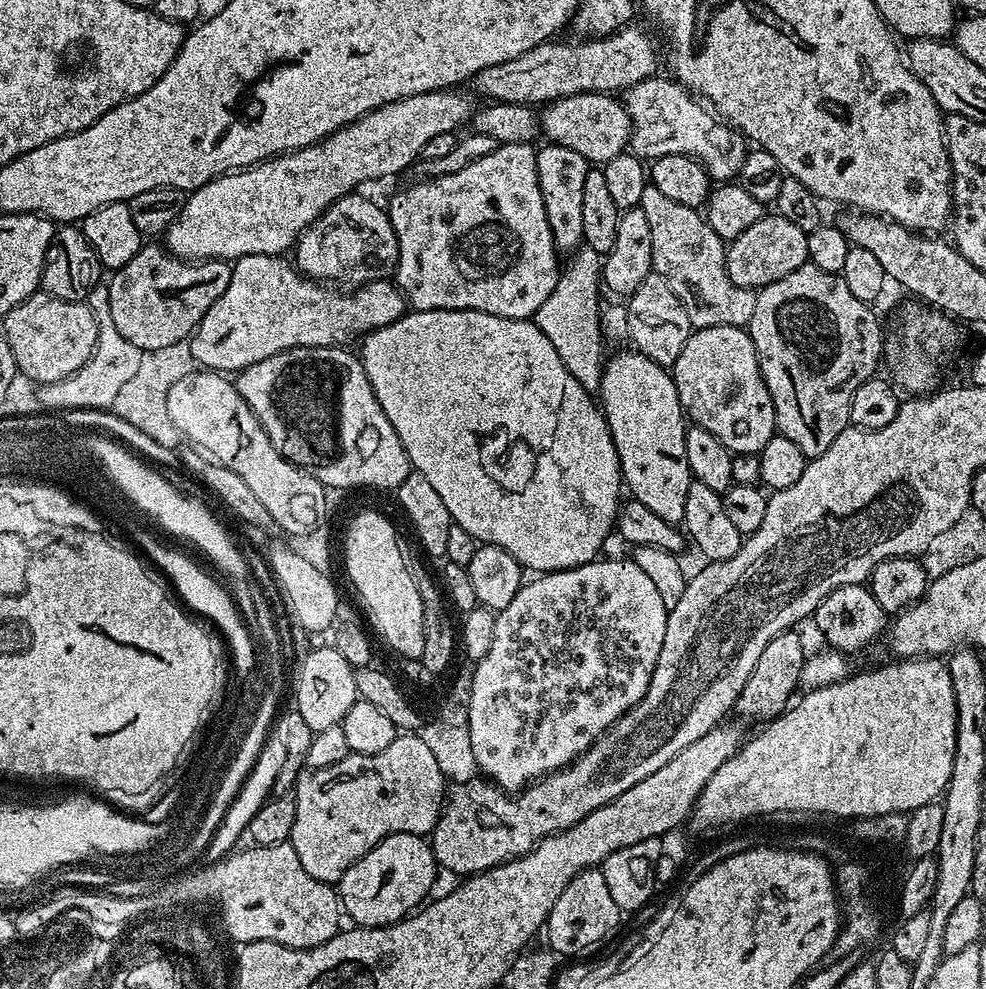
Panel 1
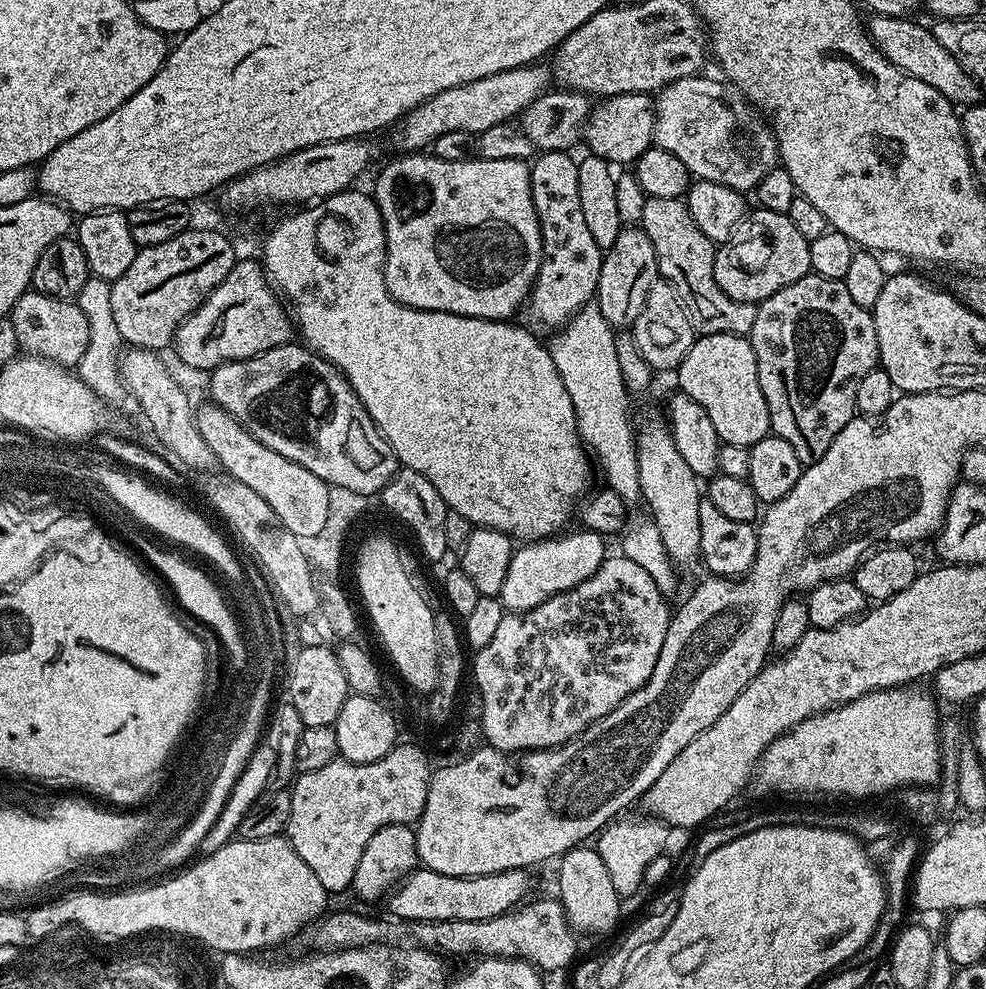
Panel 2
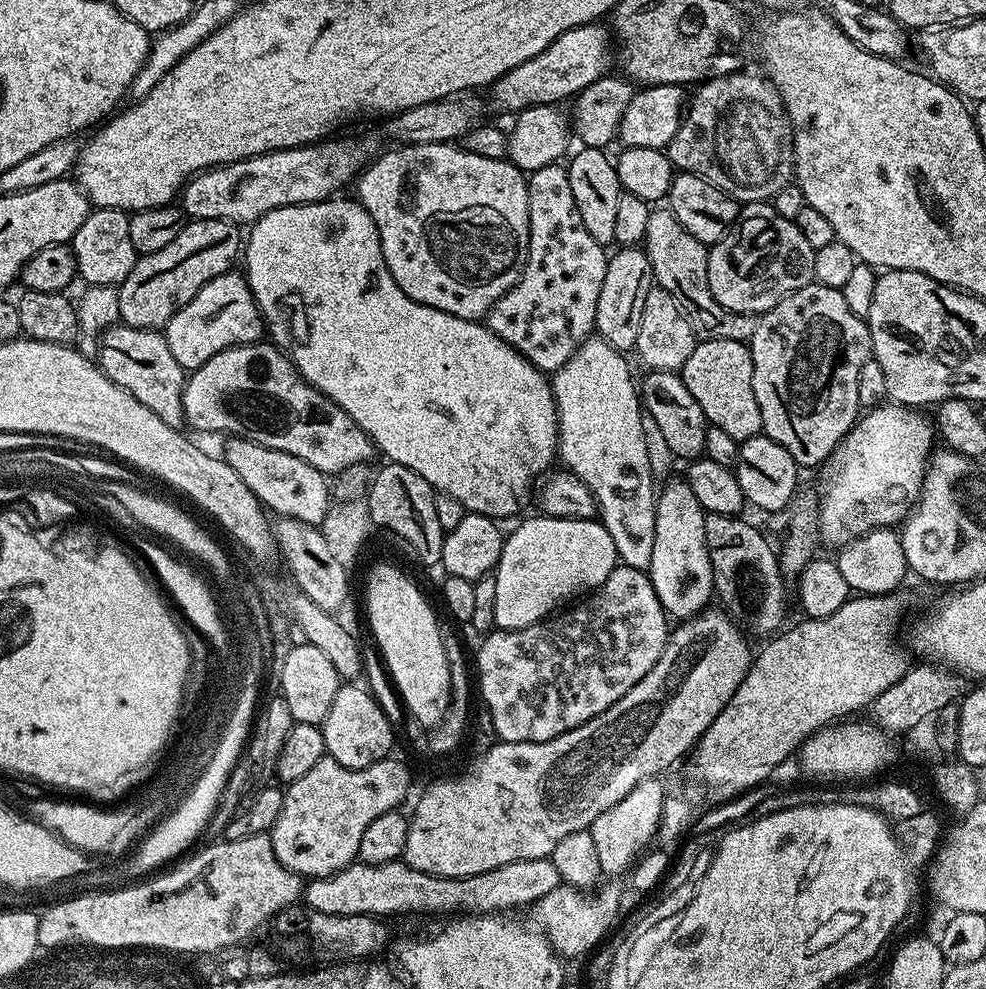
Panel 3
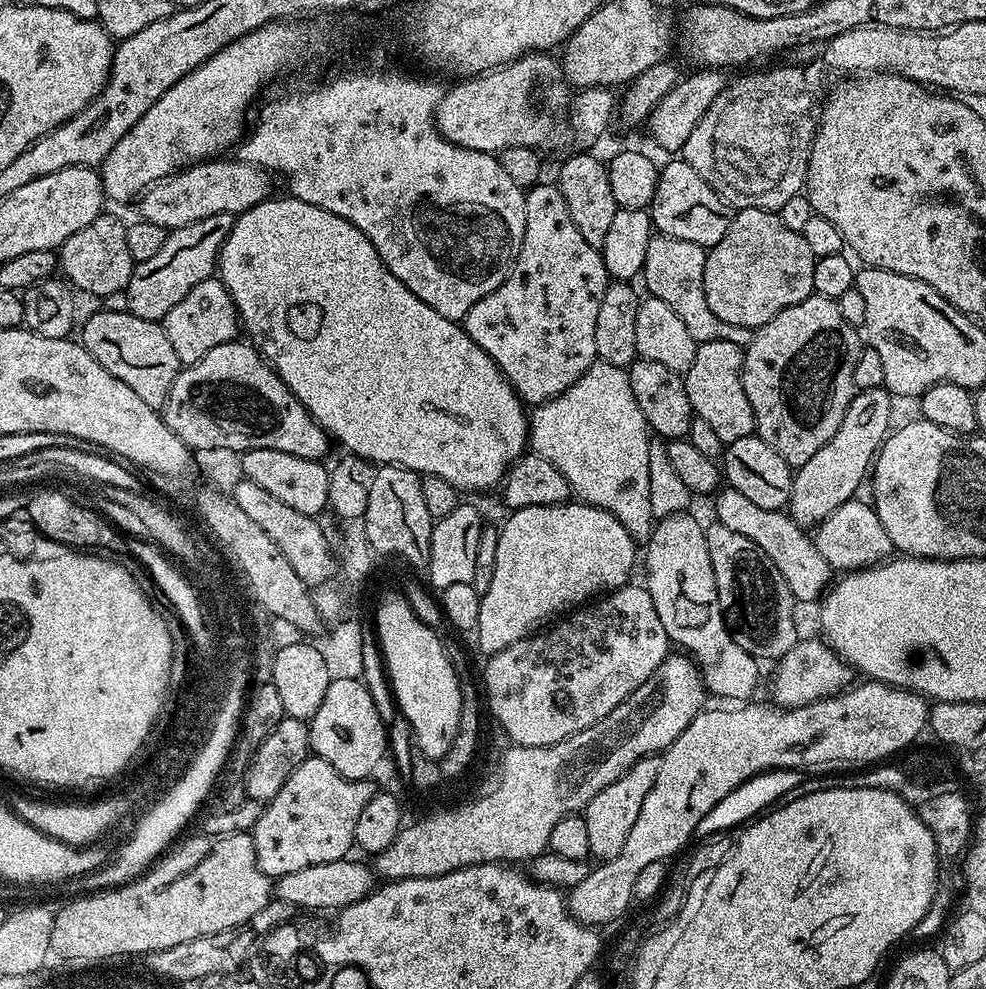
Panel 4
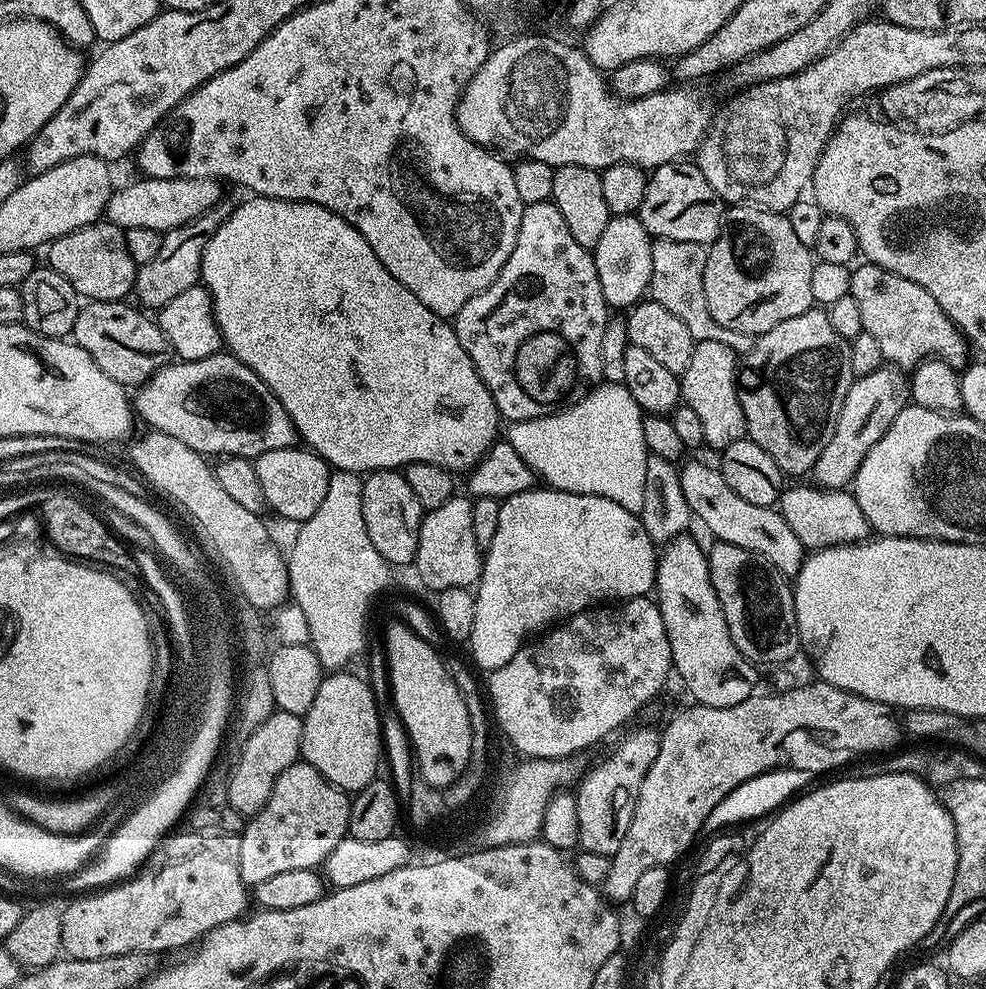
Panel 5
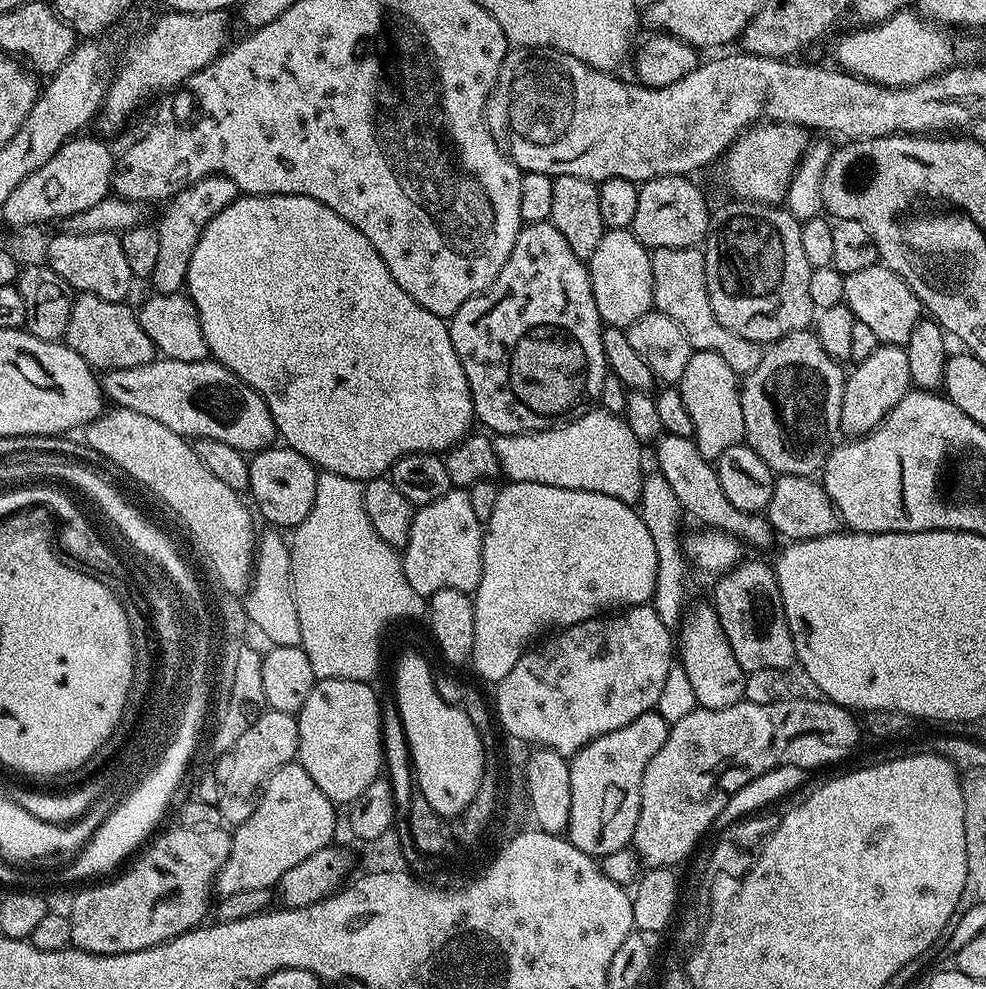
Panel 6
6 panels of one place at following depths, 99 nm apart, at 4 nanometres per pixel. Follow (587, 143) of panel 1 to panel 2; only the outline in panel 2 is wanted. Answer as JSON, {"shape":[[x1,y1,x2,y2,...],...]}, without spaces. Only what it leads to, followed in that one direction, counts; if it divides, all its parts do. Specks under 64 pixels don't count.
{"shape":[[631,92,630,94,618,94,617,96,609,96,601,99,600,104,591,109,590,115,582,129,582,140,586,145,587,151,594,156,600,156,607,160,613,166,619,164,635,165,636,160,641,156,647,148,653,147,654,144,654,126,656,125,656,109,654,100,649,93]]}

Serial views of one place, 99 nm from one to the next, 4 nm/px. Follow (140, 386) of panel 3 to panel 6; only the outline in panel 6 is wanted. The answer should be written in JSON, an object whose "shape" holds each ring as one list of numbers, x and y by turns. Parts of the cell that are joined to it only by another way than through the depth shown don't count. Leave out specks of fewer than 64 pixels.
{"shape":[[80,294,72,301,70,322,62,337,63,343,92,365,96,370,126,370,134,366,146,366,158,353,150,334,142,330,139,315,128,309,124,302,110,302,94,294]]}

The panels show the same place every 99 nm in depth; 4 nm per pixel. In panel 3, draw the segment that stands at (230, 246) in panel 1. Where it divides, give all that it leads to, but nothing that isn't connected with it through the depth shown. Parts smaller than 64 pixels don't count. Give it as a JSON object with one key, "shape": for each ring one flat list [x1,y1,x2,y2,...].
{"shape":[[603,23,583,24,574,30,566,30,542,54,514,66,506,74,498,77,490,86,492,100,504,112,515,114,535,104,559,105,560,100,571,101,586,86,598,82,601,76,609,75,614,64,614,40]]}

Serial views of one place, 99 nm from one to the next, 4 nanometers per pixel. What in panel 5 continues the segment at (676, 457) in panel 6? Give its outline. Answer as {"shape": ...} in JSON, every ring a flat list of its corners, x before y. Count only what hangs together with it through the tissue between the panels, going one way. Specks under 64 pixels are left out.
{"shape":[[690,460,683,465,685,468,679,469,682,492,686,494,686,502,693,517,708,527,710,535,716,536,712,538,719,542,742,546,751,552,759,552,784,577,796,577,806,559,806,549,802,542,798,542,794,530,790,530,784,515,775,507,754,506,754,502,746,502,746,498,734,494,719,467,712,465,711,468,708,464]]}

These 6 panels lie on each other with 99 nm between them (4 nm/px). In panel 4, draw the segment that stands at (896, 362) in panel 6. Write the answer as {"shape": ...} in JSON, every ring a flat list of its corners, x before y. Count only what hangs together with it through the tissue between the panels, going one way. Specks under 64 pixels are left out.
{"shape":[[883,386,865,392,857,391,834,438,830,438,830,442,826,442,826,446,822,446,822,450,818,450,818,454,810,458,810,462,795,469,792,477,792,497,788,500,786,508,792,521,799,528,815,529,826,517,834,514,838,506,842,506,859,493,856,491,859,490,860,483,863,480,865,483,879,453,880,445,884,443,893,427,892,403,893,397]]}

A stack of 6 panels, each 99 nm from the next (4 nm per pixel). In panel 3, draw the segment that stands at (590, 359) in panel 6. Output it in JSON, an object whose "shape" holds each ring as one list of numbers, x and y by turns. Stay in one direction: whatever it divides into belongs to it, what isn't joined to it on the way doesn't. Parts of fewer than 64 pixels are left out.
{"shape":[[559,163,542,166,542,170,531,173,528,182,528,257,524,273,518,282,494,306,486,317,486,327,502,342,521,352,525,358,545,374,555,374,582,346,582,342,593,335,596,327,598,294,606,278,609,253,605,245,590,238,578,214,578,202,570,190,567,167]]}

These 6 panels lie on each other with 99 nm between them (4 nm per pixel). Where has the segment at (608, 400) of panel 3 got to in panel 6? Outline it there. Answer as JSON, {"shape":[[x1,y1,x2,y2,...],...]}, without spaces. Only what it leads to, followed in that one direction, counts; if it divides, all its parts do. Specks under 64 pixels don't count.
{"shape":[[589,410,583,416,555,424,553,428,513,436,497,435,492,440,492,445,498,454,501,473,505,477,508,475,507,479,513,484,538,482,566,490,586,490,606,494,610,498,618,498,624,504,635,505,639,501,645,478,644,460,640,457,642,445,638,438,634,438,634,433,630,431,630,426,624,421,623,415,603,410]]}

